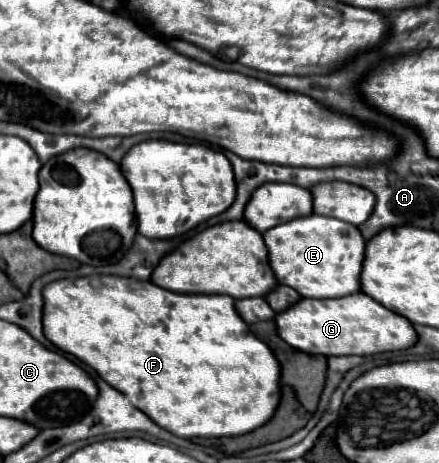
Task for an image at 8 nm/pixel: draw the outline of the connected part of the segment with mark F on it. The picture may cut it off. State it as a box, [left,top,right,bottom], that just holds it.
[44,275,280,437]

